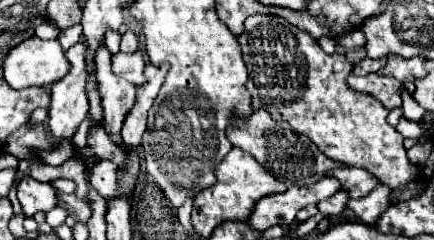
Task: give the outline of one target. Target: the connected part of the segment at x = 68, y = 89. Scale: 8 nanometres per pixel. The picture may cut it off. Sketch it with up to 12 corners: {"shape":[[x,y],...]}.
{"shape":[[82,42],[66,52],[68,74],[52,84],[48,130],[70,140],[88,114]]}

